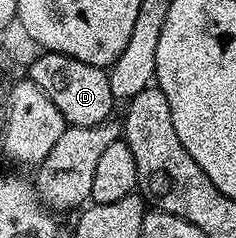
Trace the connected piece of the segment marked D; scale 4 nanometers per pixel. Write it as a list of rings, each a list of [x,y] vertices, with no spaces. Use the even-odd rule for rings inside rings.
[[[42,52],[35,63],[27,66],[28,80],[34,81],[55,103],[59,115],[63,115],[66,126],[91,128],[101,125],[113,117],[115,98],[111,91],[109,74],[102,66],[88,65],[79,59],[71,59],[62,53]]]

